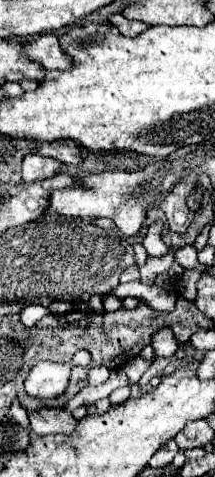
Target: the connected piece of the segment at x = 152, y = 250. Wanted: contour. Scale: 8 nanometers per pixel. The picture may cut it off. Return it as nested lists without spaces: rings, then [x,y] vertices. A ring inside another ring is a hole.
[[[152,223],[148,227],[148,233],[142,243],[144,243],[148,255],[154,255],[154,257],[160,257],[168,251],[168,245],[162,241],[162,225],[160,223]]]

